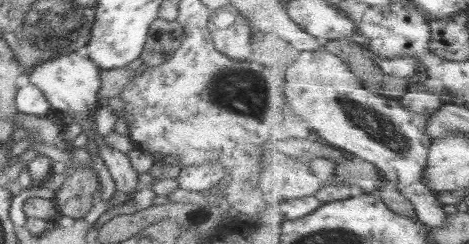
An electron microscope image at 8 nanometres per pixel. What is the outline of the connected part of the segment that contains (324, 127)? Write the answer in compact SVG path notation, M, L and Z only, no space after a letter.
M327 48L321 50L302 51L299 54L286 54L285 65L288 70L287 96L293 108L292 114L315 130L330 145L343 148L355 156L376 164L384 176L399 190L413 201L419 213L421 222L430 227L442 227L447 224L449 214L443 209L443 204L437 201L439 190L431 188L426 183L426 168L434 139L428 133L431 114L413 112L402 103L401 99L391 98L371 92L366 84L361 84L361 78L350 68L343 58L333 54Z

